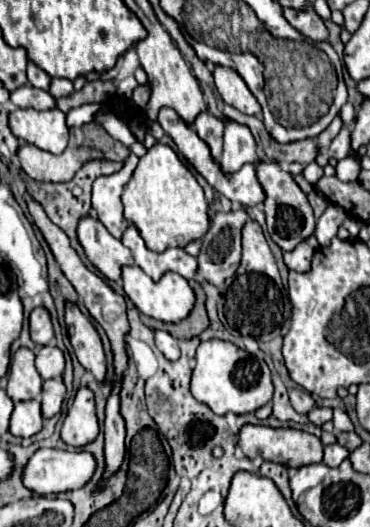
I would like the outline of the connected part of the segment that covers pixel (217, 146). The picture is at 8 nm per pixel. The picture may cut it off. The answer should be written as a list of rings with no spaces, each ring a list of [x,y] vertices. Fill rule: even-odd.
[[[202,112],[196,116],[192,128],[198,132],[198,136],[210,146],[212,156],[218,160],[222,154],[222,132],[224,132],[224,122],[216,118],[212,112]]]

